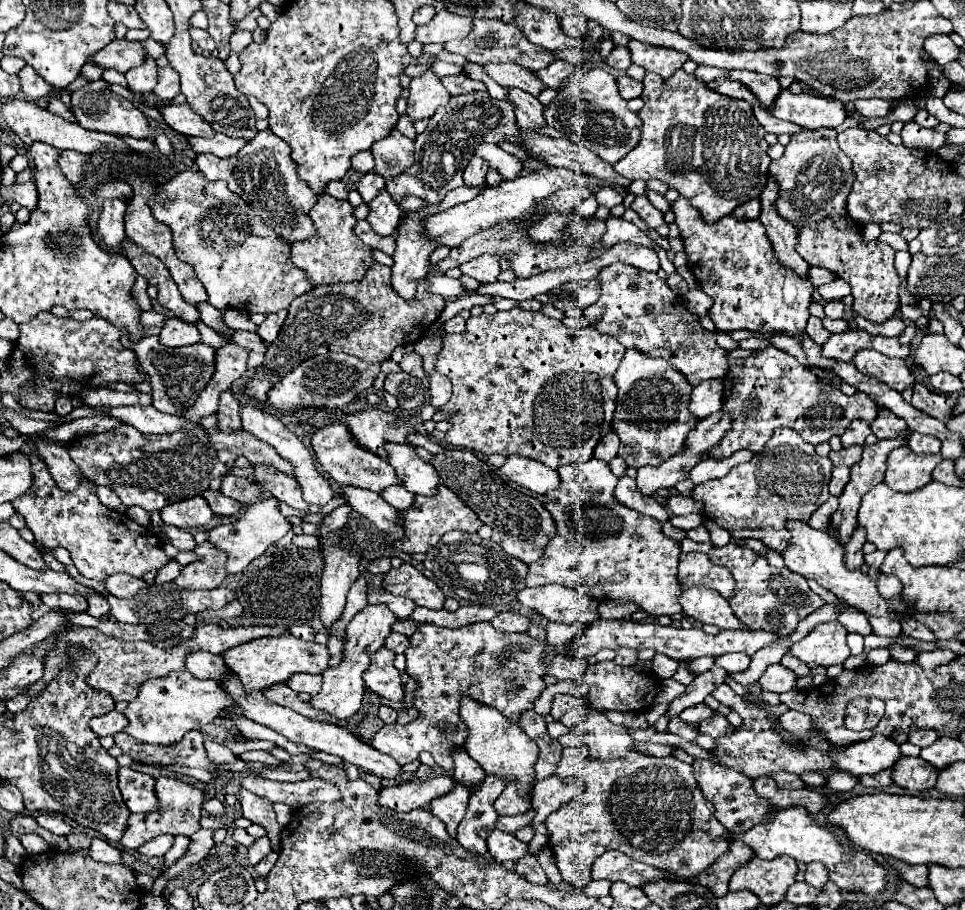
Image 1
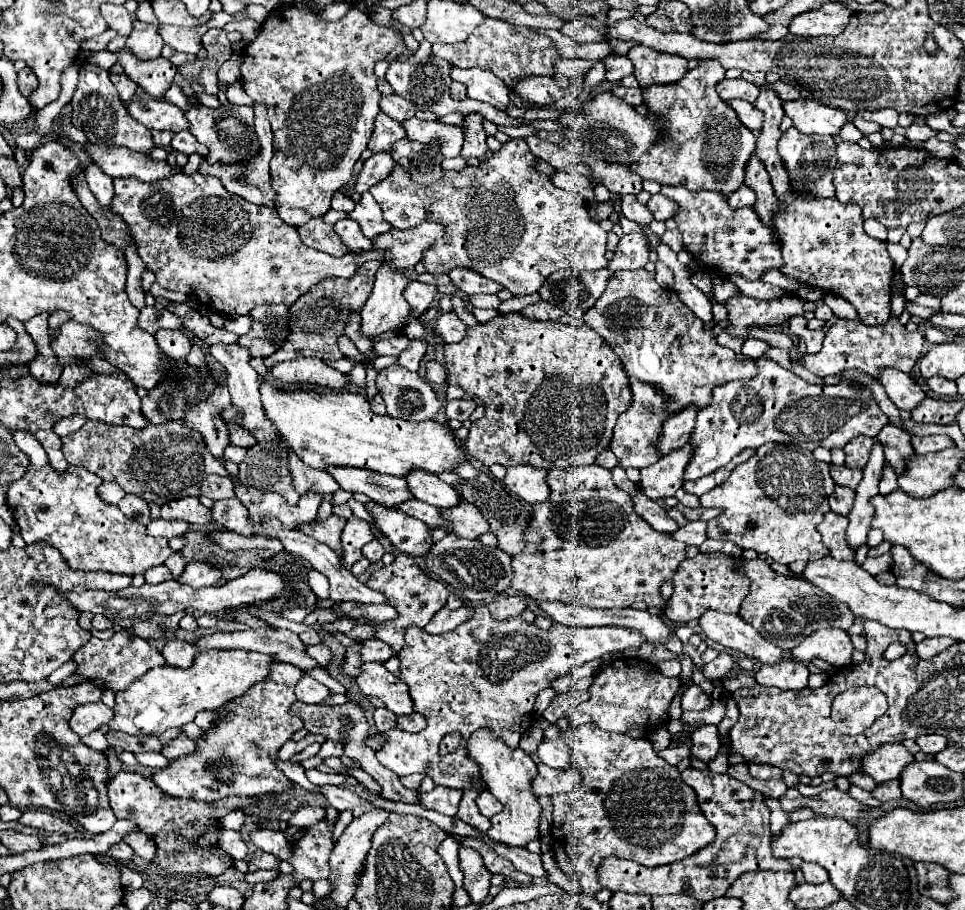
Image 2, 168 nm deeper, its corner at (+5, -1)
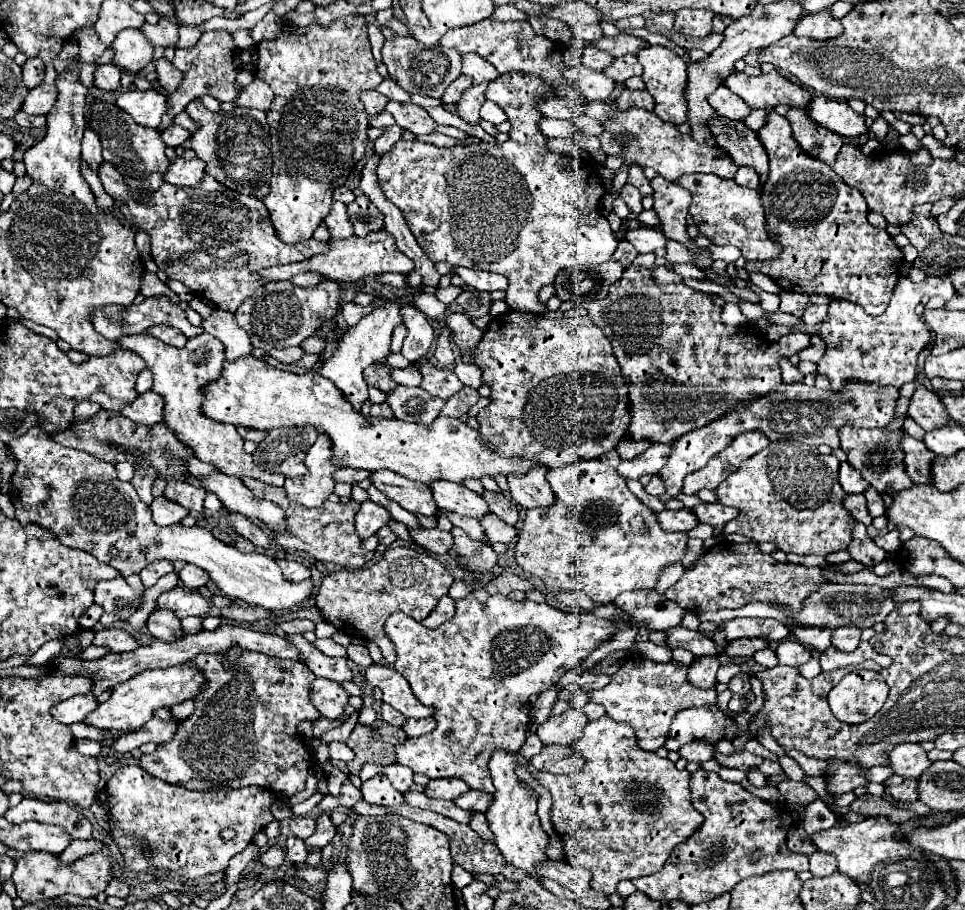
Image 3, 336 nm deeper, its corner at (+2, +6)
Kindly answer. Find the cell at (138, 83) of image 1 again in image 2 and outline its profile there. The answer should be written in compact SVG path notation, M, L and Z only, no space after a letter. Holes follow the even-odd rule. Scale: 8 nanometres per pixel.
M127 75L111 77L111 81L113 81L113 85L115 85L117 93L119 93L119 99L127 105L127 101L131 101L131 97L133 97L133 93L135 93L135 89L137 89L139 85L137 85L135 81L131 81Z

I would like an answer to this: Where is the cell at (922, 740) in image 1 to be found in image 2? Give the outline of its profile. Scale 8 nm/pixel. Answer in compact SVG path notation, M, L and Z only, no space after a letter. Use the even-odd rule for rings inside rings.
M921 735L921 739L917 739L917 745L921 747L923 753L935 755L935 753L943 751L949 745L949 741L941 735Z

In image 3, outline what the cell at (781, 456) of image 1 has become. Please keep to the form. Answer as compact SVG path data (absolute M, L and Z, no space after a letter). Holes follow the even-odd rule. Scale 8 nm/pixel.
M788 442L788 444L770 444L752 460L746 460L738 472L728 476L720 488L716 488L718 502L724 506L738 508L738 516L724 524L724 534L742 534L754 542L772 542L782 552L794 554L818 554L828 556L836 550L846 550L852 540L852 516L844 510L842 498L844 490L838 482L838 466L840 462L830 454L824 456L810 446Z

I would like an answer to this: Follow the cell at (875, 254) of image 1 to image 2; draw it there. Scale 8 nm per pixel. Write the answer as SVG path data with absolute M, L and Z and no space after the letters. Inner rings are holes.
M743 73L743 77L761 87L759 111L763 111L765 119L761 135L757 137L755 153L765 163L775 197L781 205L781 211L773 215L775 233L779 235L783 251L783 265L779 271L785 277L797 279L805 287L843 297L857 309L857 315L865 325L885 323L891 315L891 279L895 275L887 243L877 241L863 231L861 207L853 203L837 203L835 197L805 197L793 191L789 171L777 153L777 141L781 137L779 125L785 115L781 107L783 103L777 95L771 95L771 89L765 87L765 73Z

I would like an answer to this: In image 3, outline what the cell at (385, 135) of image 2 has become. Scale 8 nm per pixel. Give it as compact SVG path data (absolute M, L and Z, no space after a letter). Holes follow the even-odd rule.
M368 90L368 92L362 92L362 102L364 102L364 108L366 108L368 116L378 116L378 114L384 112L384 104L388 100L380 92Z

